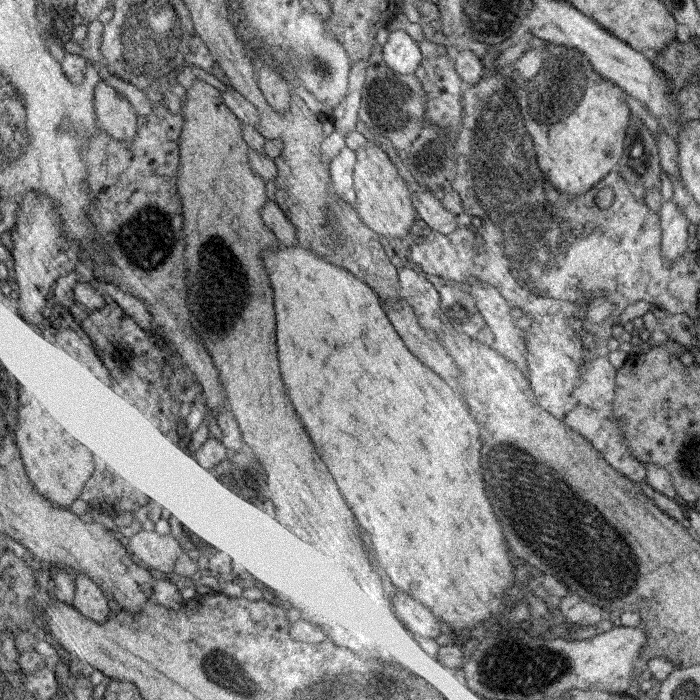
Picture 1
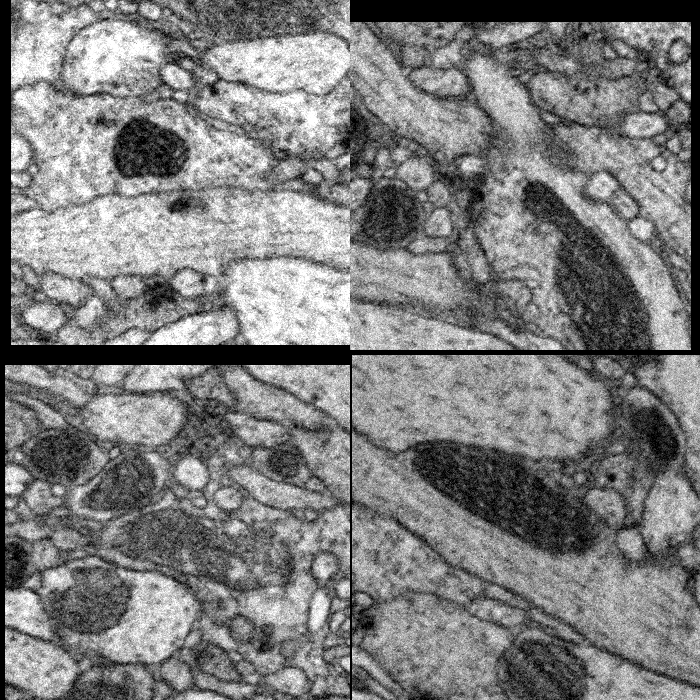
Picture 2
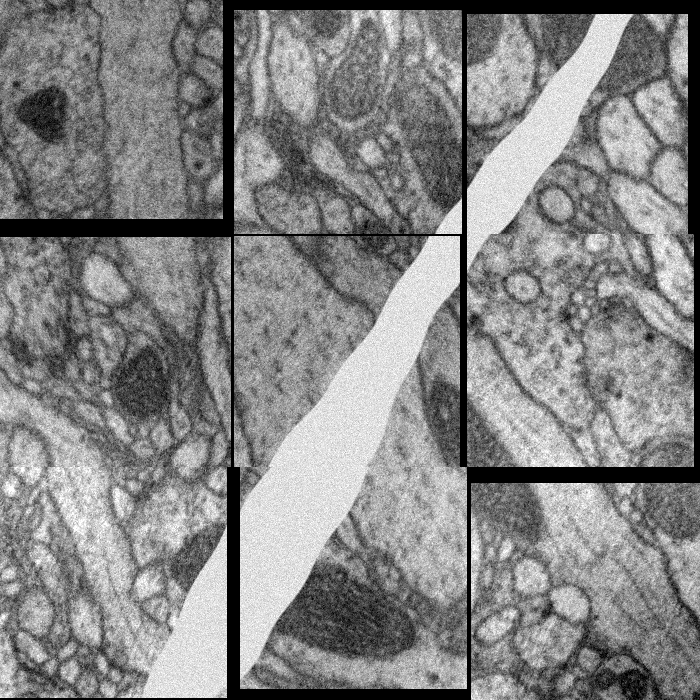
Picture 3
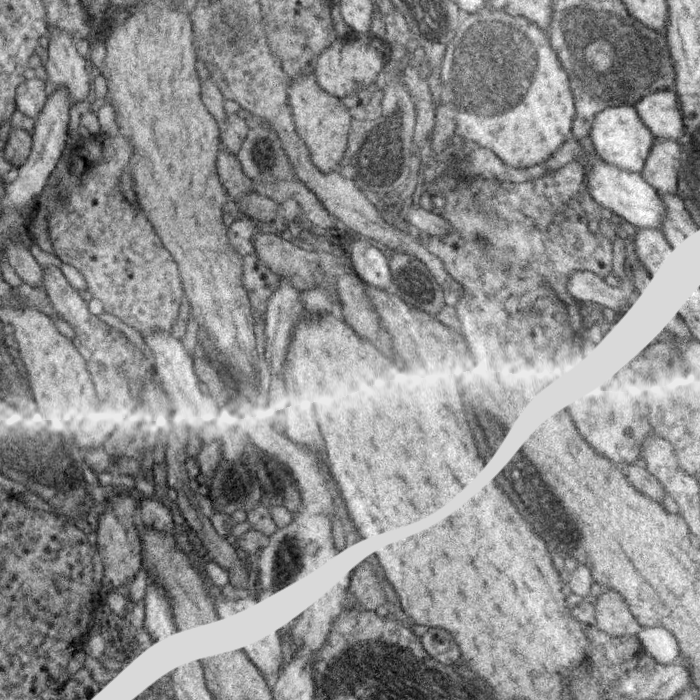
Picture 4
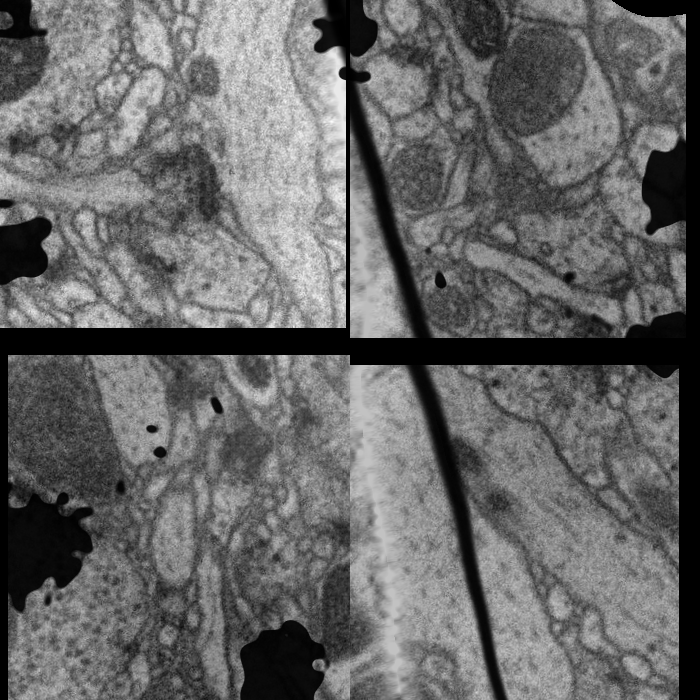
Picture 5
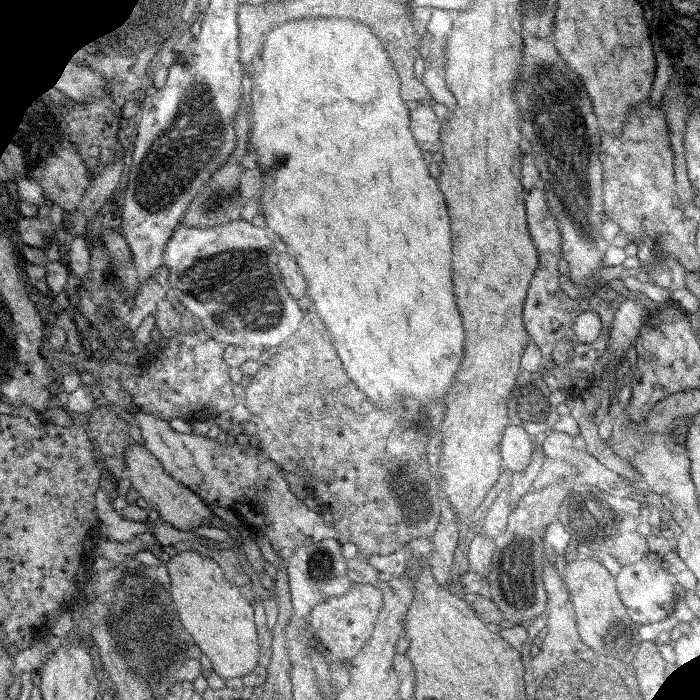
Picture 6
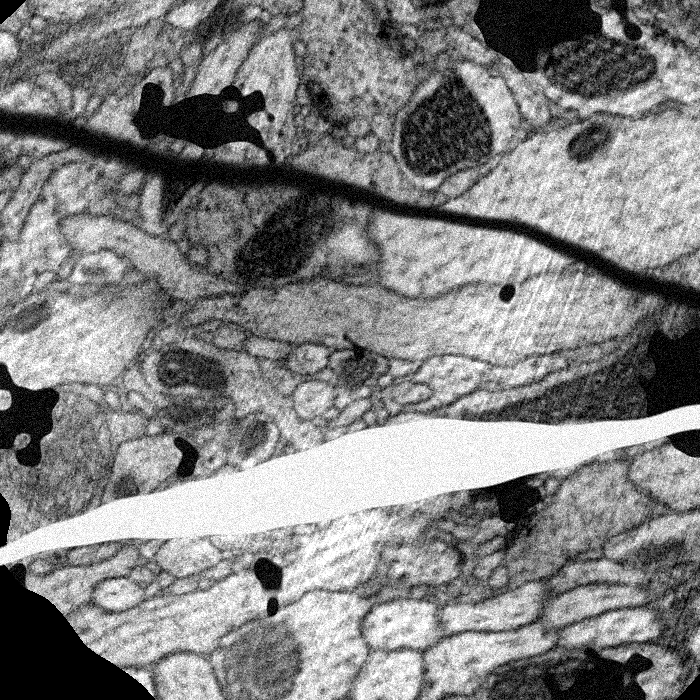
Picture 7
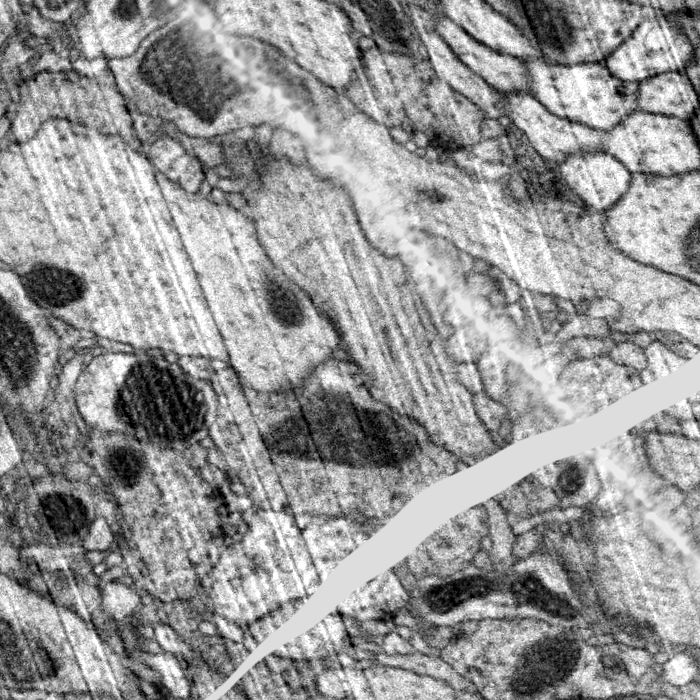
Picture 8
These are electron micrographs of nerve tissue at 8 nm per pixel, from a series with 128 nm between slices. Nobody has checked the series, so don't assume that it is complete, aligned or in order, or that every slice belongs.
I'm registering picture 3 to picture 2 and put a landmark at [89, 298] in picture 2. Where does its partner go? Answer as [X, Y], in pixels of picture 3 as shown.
[187, 41]

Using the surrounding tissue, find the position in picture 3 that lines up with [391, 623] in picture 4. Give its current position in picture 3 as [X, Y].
[340, 546]

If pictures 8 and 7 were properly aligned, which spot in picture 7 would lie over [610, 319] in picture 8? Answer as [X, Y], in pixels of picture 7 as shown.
[271, 551]

